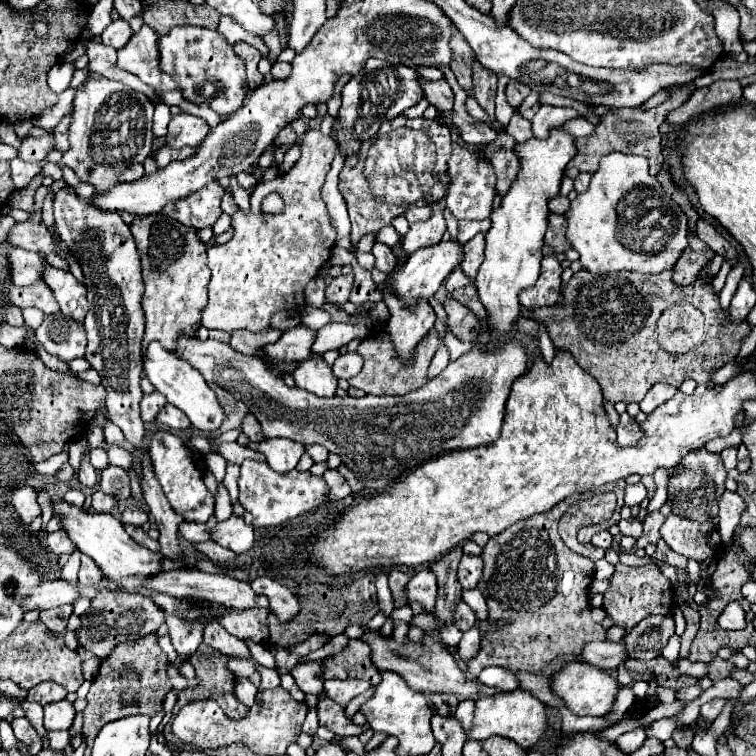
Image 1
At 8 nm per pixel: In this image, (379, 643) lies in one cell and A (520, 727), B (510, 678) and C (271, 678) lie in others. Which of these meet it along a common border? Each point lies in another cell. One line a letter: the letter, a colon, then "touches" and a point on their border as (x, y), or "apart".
A: touches (490, 695)
B: touches (490, 685)
C: apart

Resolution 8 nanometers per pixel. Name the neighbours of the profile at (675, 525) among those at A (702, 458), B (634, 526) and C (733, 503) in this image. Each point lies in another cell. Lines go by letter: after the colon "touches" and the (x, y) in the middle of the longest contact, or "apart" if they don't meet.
A: touches (692, 518)
B: apart
C: touches (718, 523)

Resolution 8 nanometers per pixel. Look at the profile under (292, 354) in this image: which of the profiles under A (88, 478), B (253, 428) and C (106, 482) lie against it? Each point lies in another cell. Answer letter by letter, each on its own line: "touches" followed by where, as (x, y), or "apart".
A: apart
B: apart
C: apart

